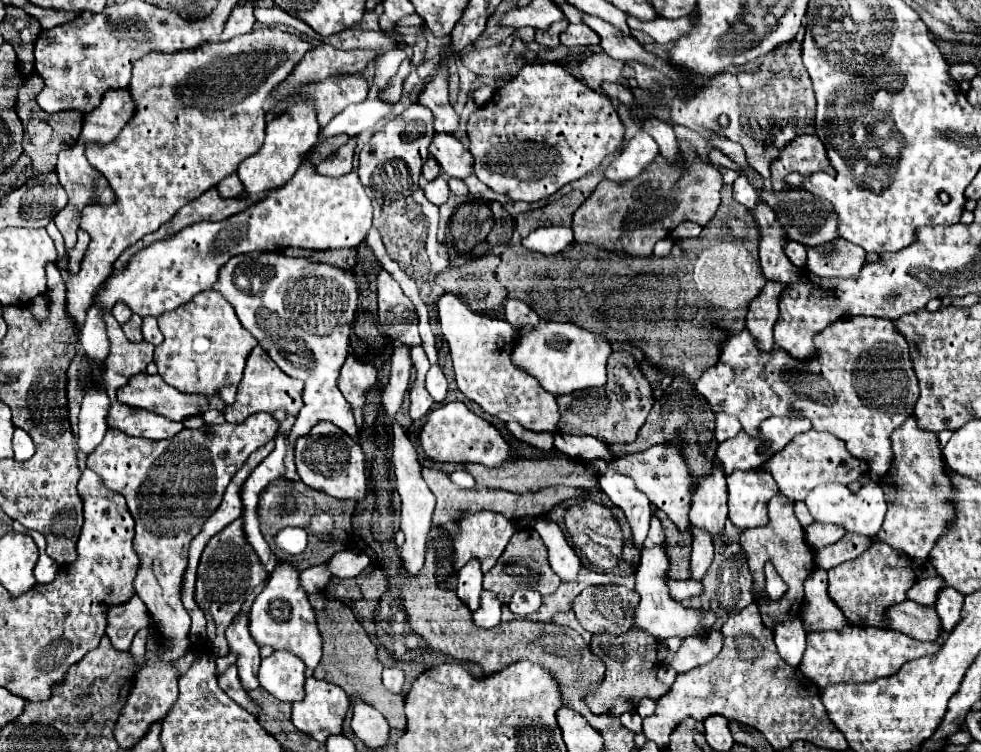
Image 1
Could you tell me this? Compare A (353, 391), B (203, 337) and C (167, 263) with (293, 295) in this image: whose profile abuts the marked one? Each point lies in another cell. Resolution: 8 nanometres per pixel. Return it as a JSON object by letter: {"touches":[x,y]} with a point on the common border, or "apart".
{"A":{"touches":[344,396]},"B":{"touches":[236,314]},"C":{"touches":[241,254]}}

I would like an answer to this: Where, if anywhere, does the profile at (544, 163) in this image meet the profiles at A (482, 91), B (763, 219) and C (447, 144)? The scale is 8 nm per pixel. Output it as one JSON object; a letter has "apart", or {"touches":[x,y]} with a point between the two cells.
{"A":{"touches":[487,100]},"B":"apart","C":{"touches":[471,161]}}

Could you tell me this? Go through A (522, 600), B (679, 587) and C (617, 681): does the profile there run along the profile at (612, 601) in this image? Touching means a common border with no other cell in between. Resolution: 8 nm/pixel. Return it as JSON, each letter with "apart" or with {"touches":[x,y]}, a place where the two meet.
{"A":"apart","B":"apart","C":{"touches":[612,634]}}

